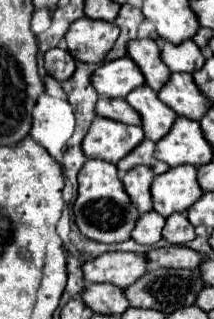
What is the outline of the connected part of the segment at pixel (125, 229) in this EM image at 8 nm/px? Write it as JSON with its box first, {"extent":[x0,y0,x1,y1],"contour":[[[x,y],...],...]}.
{"extent":[72,160,138,244],"contour":[[[90,160],[82,166],[78,174],[78,182],[80,182],[80,188],[78,188],[78,198],[72,206],[72,212],[80,232],[90,240],[106,242],[106,244],[128,240],[138,220],[138,210],[134,210],[134,204],[124,192],[116,166],[102,160]]]}

